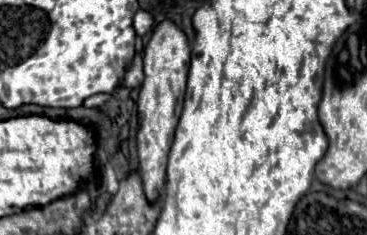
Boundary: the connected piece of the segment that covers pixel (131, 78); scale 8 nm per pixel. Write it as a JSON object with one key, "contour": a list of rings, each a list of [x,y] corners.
{"contour":[[[139,56],[133,58],[133,62],[129,64],[123,80],[125,80],[125,86],[129,86],[129,88],[139,88],[143,84],[145,72],[143,72],[143,64],[141,64],[141,58]]]}

